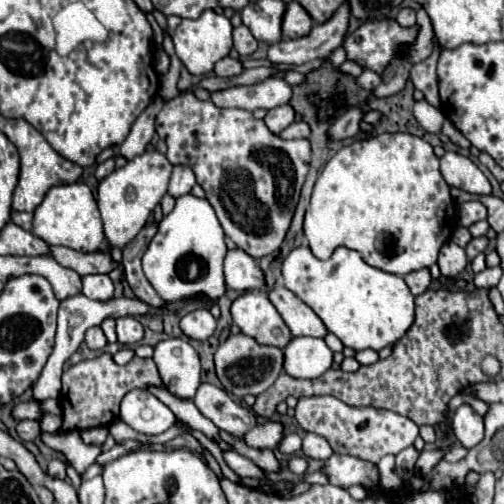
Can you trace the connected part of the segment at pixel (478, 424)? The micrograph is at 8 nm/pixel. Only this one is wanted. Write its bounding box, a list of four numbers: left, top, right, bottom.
[451,404,483,448]

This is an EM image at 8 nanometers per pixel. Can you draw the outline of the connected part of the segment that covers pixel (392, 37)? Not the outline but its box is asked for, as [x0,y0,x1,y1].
[343,20,419,74]

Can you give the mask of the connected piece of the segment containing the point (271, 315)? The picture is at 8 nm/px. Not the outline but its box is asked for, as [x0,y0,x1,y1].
[231,292,291,348]

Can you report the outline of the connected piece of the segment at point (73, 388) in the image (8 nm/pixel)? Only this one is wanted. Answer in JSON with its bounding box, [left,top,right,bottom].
[59,352,165,432]

